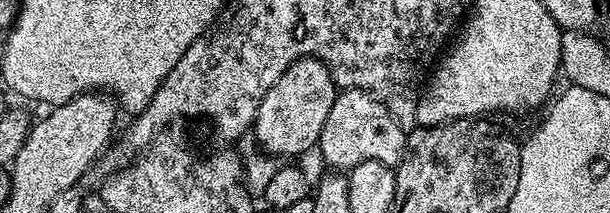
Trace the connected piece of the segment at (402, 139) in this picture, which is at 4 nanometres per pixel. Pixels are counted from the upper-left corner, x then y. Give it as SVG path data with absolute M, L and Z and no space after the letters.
M340 90L334 100L334 108L330 108L330 116L326 116L326 124L322 124L319 150L332 165L329 167L340 172L350 172L366 160L378 160L395 168L406 153L406 132L373 94L365 90Z

